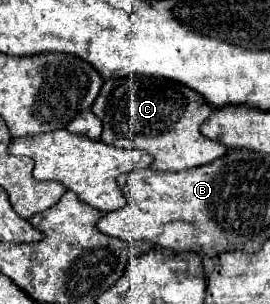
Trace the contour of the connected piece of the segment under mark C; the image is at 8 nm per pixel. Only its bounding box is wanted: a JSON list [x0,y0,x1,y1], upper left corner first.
[91,76,227,170]

